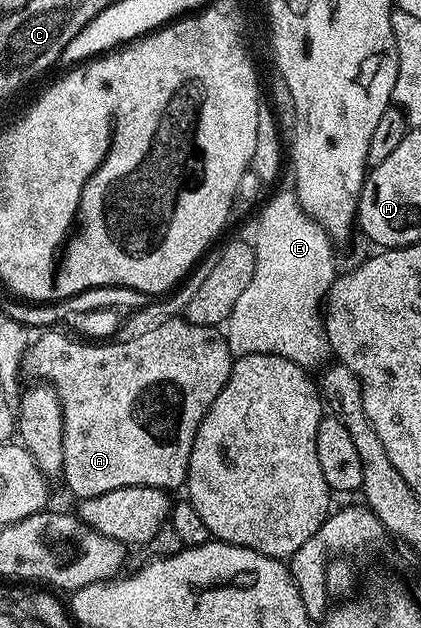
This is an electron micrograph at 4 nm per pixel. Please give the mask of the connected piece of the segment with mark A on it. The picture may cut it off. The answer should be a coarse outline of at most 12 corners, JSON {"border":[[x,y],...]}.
{"border":[[183,316],[22,369],[59,394],[79,500],[180,489],[233,355]]}

